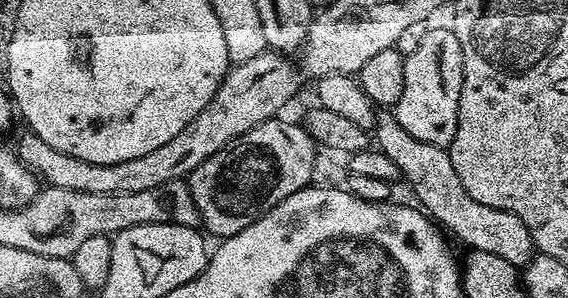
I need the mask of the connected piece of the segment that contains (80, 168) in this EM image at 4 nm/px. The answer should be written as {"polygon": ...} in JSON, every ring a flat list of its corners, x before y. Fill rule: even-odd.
{"polygon":[[267,52,260,56,252,56,252,60,244,60,231,65,226,72,226,78,216,92,216,96,212,96,212,100,208,100,204,112,200,112,200,116,196,116,196,120,192,120,192,124,188,124,188,128,183,128,177,136,172,136,172,140,168,140,168,144,160,144,160,148,155,148,145,156,136,156,136,160,120,160,120,164,92,164,88,160,76,160,76,156,64,156,64,152,56,152,56,148,48,148,48,144,44,144,44,140,40,140,40,136,29,132,23,132,19,136,16,153,19,160,46,186,71,189,72,192,145,192,160,184,168,184,168,180,189,179,192,171,200,168,200,164,204,164,216,152,220,152,252,128,264,124,270,118,277,118,283,113,281,110,293,100,294,93,302,86,301,72,286,62,289,61,283,55,277,52]]}

